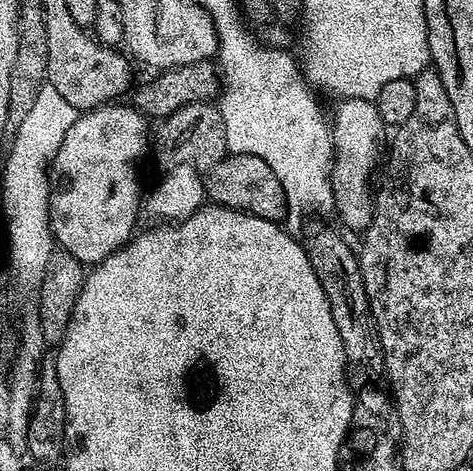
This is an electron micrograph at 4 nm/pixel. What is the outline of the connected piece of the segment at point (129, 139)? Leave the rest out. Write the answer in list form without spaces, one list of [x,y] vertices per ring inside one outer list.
[[[119,106],[97,107],[80,114],[55,154],[53,175],[57,186],[51,197],[53,238],[62,250],[84,265],[97,264],[122,246],[136,230],[135,214],[141,211],[139,162],[149,155],[149,123],[135,107]]]

